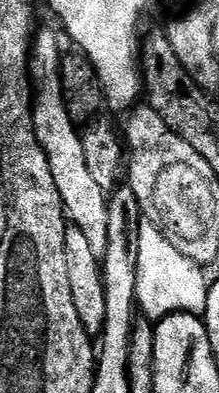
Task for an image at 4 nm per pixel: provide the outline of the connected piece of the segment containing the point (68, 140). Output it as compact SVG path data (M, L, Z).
M39 31L32 40L30 74L34 89L34 125L36 138L48 158L56 190L60 190L62 207L66 209L67 221L76 226L88 237L92 250L100 254L108 250L108 214L110 202L108 193L92 178L88 170L88 158L84 158L84 146L79 125L68 114L66 99L62 93L62 57L64 49L58 45L54 32Z

